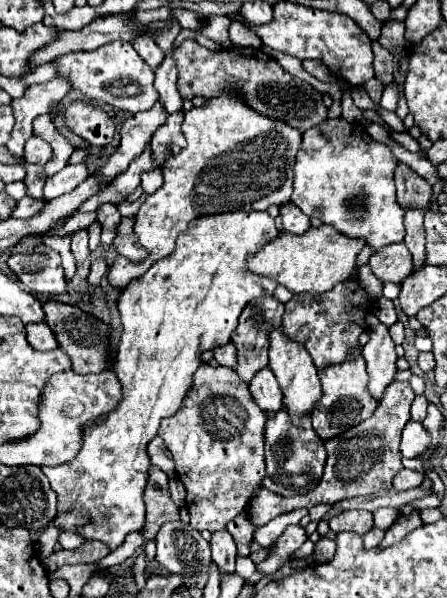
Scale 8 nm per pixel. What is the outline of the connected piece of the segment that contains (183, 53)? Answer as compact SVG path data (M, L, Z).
M186 39L176 49L176 63L178 63L178 91L182 99L192 99L196 95L212 97L216 95L218 85L222 89L232 89L244 93L248 105L258 109L260 113L280 119L302 133L314 125L320 125L328 117L328 109L322 103L322 95L306 81L286 73L274 57L260 49L250 47L230 47L220 51L210 51L198 45L194 39Z

